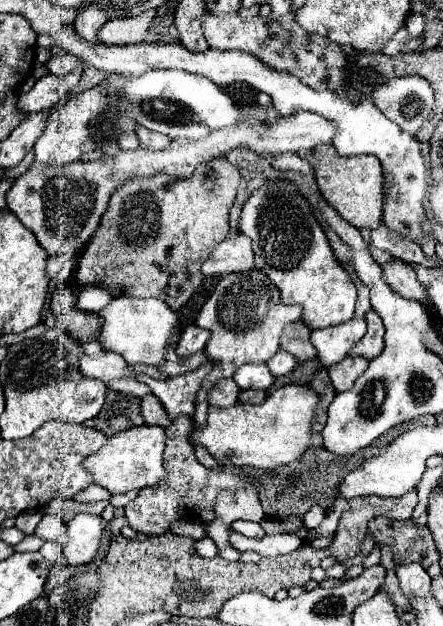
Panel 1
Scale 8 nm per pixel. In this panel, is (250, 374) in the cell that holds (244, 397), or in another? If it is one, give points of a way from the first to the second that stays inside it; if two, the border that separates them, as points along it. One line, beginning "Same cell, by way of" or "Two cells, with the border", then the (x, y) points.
Two cells, with the border (241, 390), (253, 389), (268, 391)

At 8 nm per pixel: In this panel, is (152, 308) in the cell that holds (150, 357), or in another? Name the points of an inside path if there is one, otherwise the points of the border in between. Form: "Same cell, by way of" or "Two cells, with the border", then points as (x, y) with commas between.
Same cell, by way of (157, 333)

